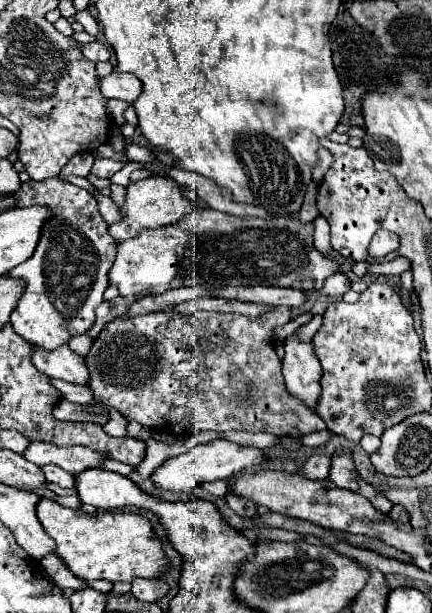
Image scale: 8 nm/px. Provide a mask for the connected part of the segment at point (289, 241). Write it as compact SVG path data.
M197 208L173 226L141 230L137 238L121 242L109 270L109 282L117 284L121 296L145 290L163 294L169 288L181 286L281 286L313 290L321 288L325 278L337 272L339 264L315 248L313 224L301 224L293 216L237 218Z

